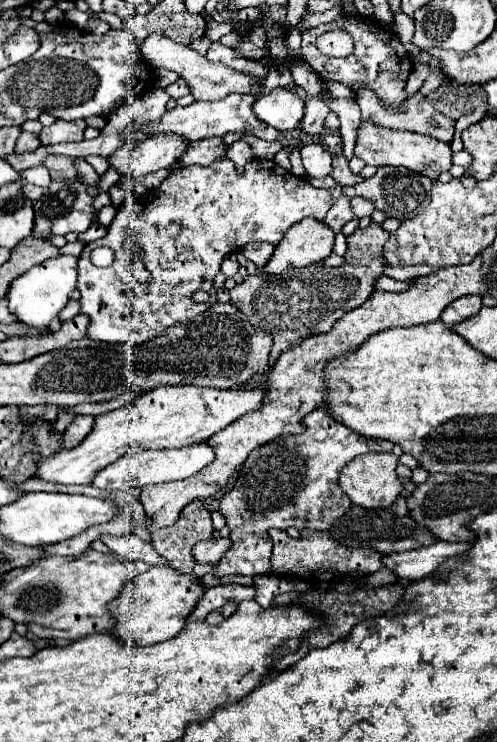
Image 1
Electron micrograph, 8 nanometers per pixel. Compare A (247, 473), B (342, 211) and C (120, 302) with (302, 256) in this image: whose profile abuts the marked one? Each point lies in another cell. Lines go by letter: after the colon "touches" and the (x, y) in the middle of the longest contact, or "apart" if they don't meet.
A: apart
B: touches (329, 226)
C: touches (296, 223)

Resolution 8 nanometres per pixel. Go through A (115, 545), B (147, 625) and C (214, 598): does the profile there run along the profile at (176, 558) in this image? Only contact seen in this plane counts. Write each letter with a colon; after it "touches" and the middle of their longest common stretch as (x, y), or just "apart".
A: touches (158, 553)
B: touches (179, 570)
C: apart

